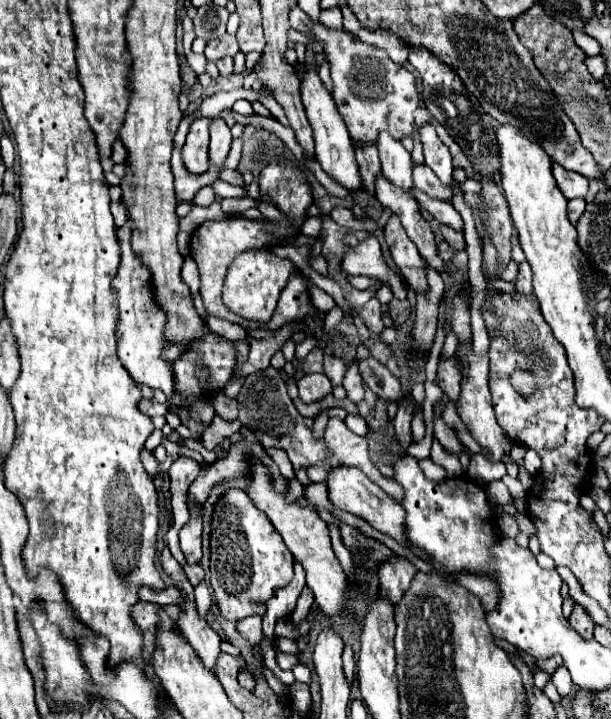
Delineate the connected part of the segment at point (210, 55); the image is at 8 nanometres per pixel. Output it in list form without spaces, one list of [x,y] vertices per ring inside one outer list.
[[[226,32],[222,38],[208,42],[204,56],[206,56],[208,60],[220,60],[220,58],[224,58],[224,56],[236,56],[238,50],[240,50],[240,48],[238,48],[236,36]]]

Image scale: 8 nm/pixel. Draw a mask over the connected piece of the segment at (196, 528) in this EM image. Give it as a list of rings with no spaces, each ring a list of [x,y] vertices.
[[[190,514],[190,520],[180,528],[180,548],[190,564],[198,564],[202,558],[202,518]]]

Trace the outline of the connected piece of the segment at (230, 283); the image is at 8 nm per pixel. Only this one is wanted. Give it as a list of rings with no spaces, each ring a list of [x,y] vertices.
[[[244,250],[228,266],[224,288],[222,288],[222,300],[236,314],[246,316],[248,320],[266,322],[266,316],[272,316],[274,312],[282,288],[288,284],[290,276],[296,270],[298,268],[294,262],[286,258],[278,258],[268,250]]]

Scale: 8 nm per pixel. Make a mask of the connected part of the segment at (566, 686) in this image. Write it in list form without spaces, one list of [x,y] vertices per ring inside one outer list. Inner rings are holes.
[[[560,664],[560,666],[556,668],[556,672],[552,674],[552,682],[554,682],[554,686],[558,688],[560,696],[568,696],[568,694],[572,692],[572,678],[570,678],[568,668],[566,668],[564,664]]]

